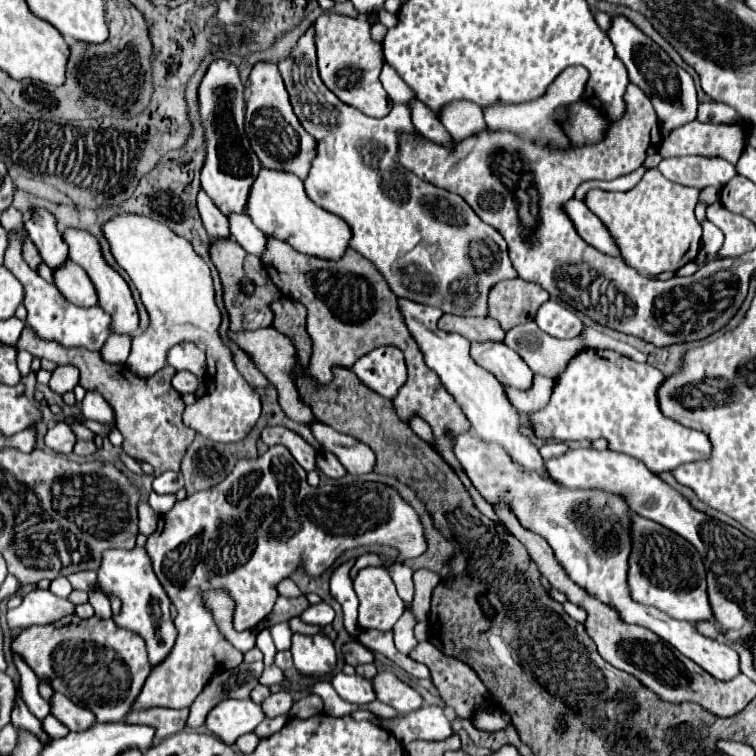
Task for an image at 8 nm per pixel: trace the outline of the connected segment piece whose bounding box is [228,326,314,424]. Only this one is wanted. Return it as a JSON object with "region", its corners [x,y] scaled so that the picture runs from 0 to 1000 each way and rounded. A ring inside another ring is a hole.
{"region":[[[360,431],[357,434],[344,434],[344,437],[323,437],[323,439],[302,439],[302,447],[307,452],[312,452],[336,479],[336,484],[365,511],[368,516],[368,532],[373,537],[373,542],[381,548],[381,553],[392,556],[392,558],[399,558],[399,561],[407,561],[415,556],[413,550],[413,542],[397,532],[394,521],[392,521],[392,508],[386,508],[386,487],[392,481],[392,463],[384,452],[384,447],[373,444],[370,439],[365,439]]]}

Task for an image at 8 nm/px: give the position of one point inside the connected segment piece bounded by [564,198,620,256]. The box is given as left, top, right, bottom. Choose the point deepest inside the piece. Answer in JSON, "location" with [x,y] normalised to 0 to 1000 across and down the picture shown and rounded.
{"location":[784,306]}

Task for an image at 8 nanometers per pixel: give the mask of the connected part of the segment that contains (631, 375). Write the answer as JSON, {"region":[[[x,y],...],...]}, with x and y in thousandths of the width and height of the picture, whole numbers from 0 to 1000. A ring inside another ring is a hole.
{"region":[[[770,463],[751,479],[746,495],[735,500],[728,532],[714,545],[709,545],[709,558],[714,558],[714,563],[730,563],[733,571],[754,571],[754,582],[799,579],[804,585],[804,595],[831,601],[852,611],[852,616],[868,630],[881,622],[892,622],[905,611],[937,606],[942,590],[934,574],[905,566],[873,545],[868,516],[876,505],[878,495],[860,481],[844,481],[812,463]]]}

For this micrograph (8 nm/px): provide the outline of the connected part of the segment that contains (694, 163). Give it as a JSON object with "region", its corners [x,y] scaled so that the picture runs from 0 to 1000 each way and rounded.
{"region":[[[899,206],[878,209],[870,225],[889,241],[902,246],[929,250],[935,246],[958,247],[974,225],[966,214],[955,209],[929,209],[929,206]]]}

